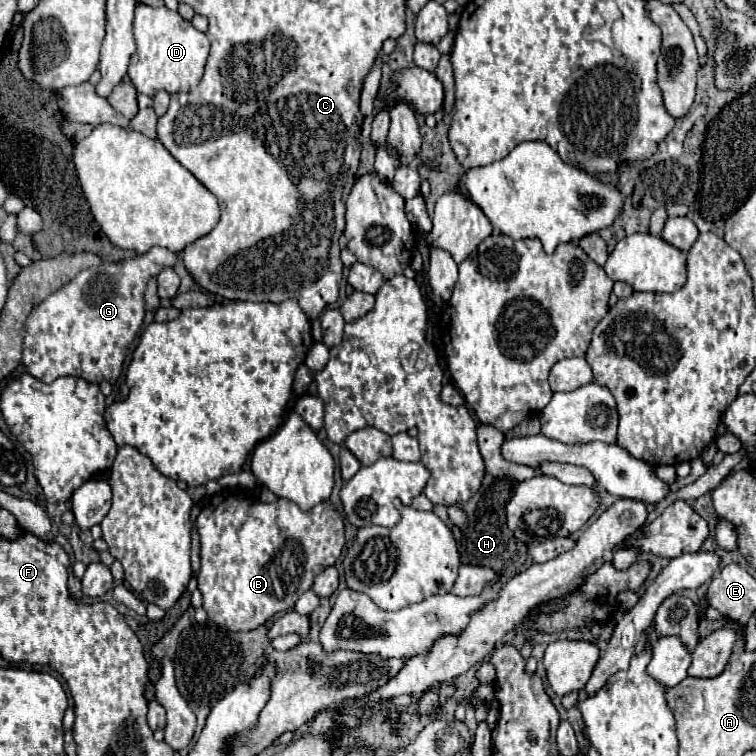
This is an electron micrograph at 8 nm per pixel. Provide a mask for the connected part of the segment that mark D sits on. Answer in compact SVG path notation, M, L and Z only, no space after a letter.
M138 4L134 16L134 40L136 54L130 60L128 76L138 92L146 96L154 96L154 92L158 90L176 94L190 92L198 86L208 58L210 42L206 34L198 32L178 12L170 12L166 6L152 8L146 4Z

